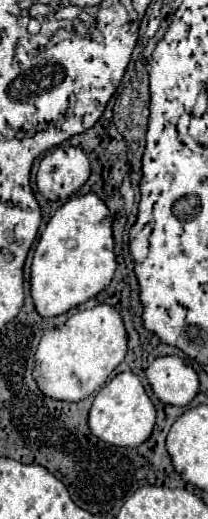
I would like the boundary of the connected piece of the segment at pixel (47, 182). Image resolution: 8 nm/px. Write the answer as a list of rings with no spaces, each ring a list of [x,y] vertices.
[[[63,143],[41,159],[35,183],[47,201],[65,201],[89,179],[89,173],[91,167],[83,149]]]

